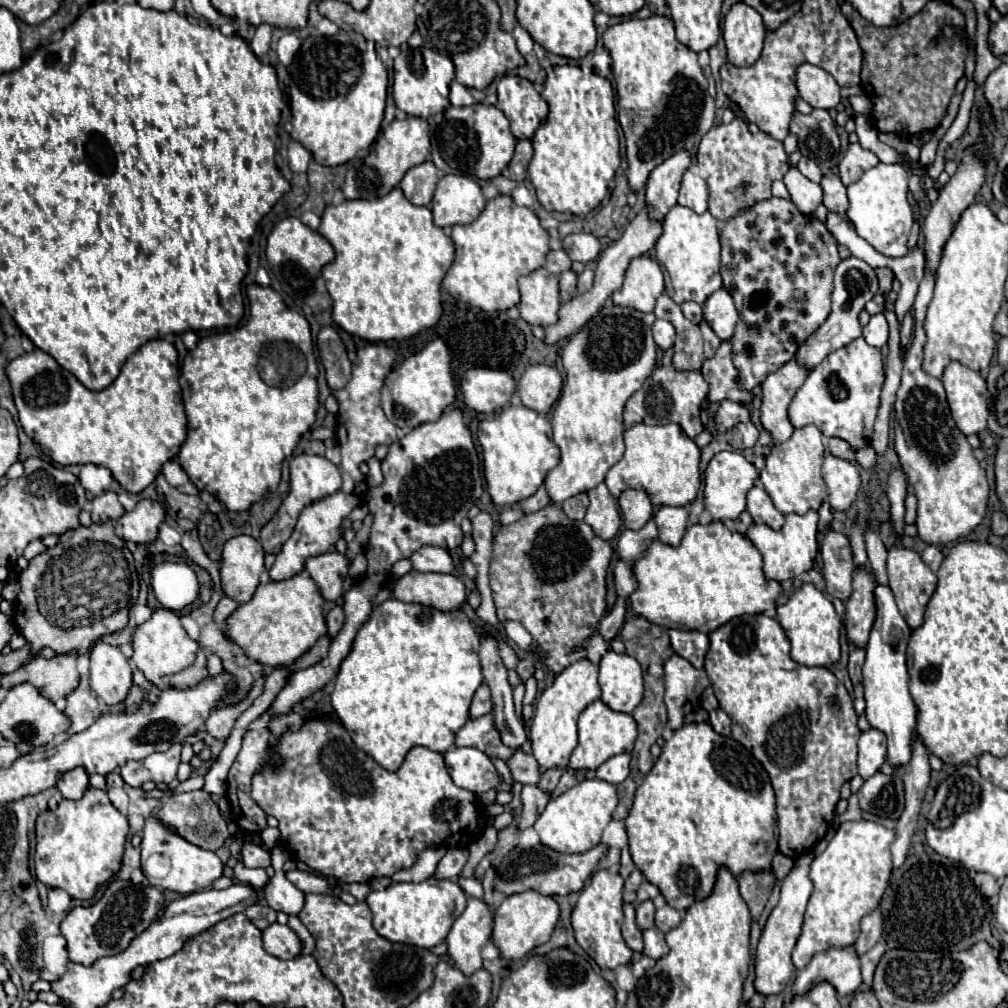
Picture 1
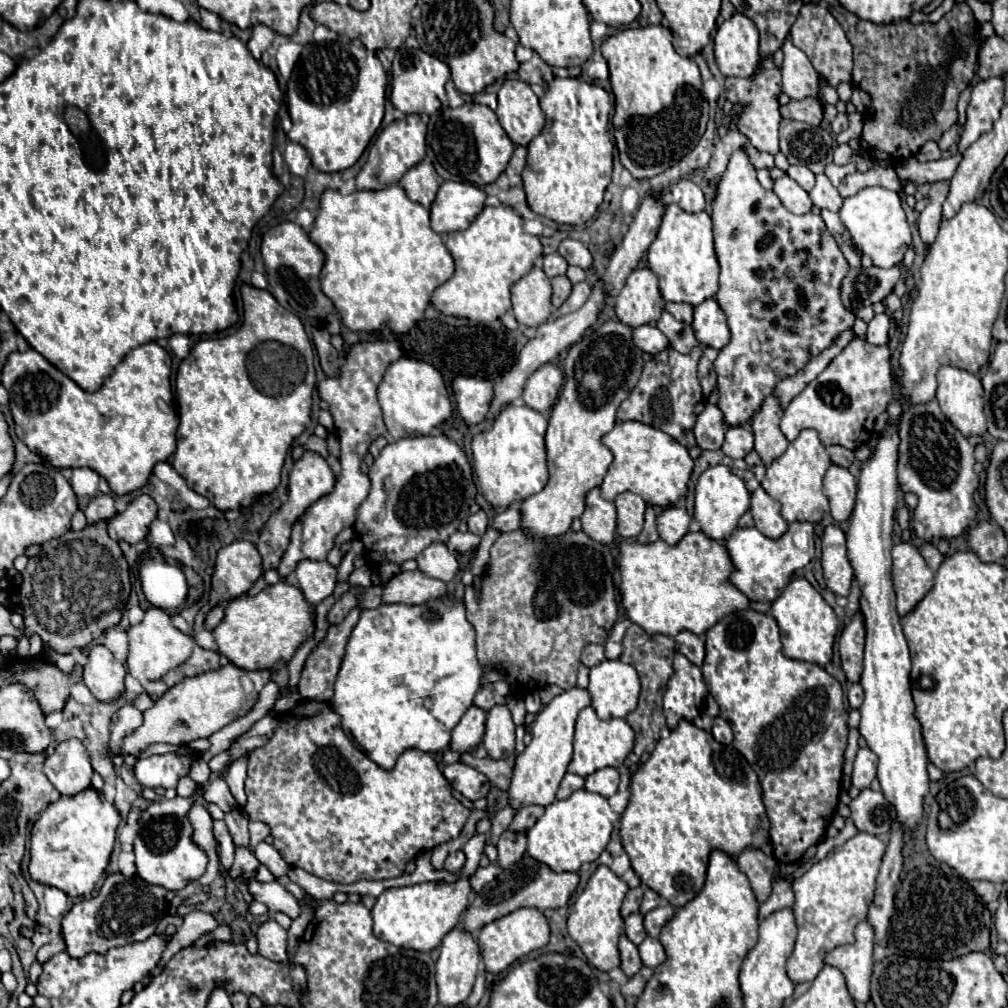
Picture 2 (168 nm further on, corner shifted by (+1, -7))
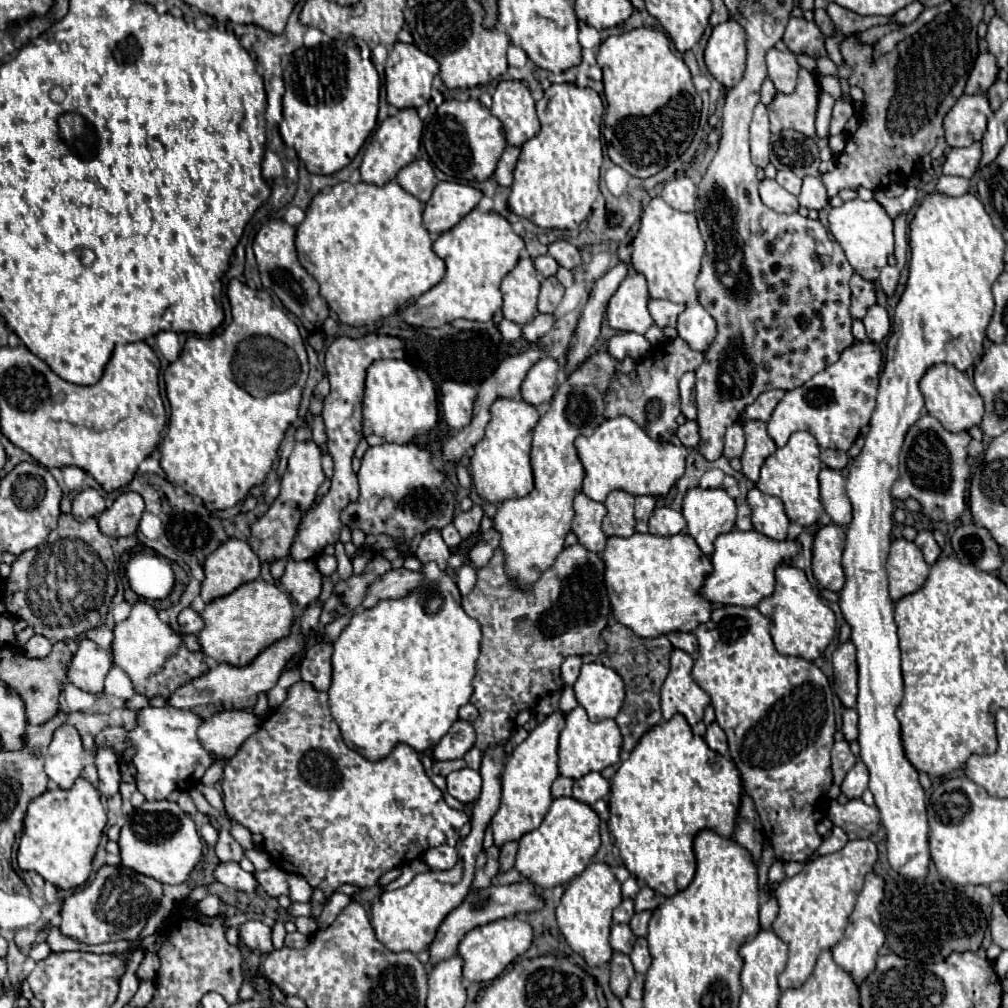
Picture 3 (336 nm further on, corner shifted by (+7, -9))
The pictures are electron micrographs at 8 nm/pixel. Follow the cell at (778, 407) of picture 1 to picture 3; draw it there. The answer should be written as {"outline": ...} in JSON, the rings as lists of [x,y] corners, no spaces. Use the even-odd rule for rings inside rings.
{"outline":[[[745,422],[745,452],[741,454],[741,472],[747,480],[759,480],[759,468],[767,456],[771,456],[777,446],[767,434],[765,422]]]}

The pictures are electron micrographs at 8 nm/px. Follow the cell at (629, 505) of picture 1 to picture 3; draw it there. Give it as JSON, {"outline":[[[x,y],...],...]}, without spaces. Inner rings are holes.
{"outline":[[[613,490],[605,500],[607,514],[603,518],[603,532],[607,537],[629,537],[635,532],[633,496],[623,490]]]}

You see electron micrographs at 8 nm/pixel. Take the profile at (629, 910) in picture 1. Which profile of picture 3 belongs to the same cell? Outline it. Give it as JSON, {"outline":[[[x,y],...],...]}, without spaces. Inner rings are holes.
{"outline":[[[615,952],[609,962],[609,970],[611,970],[611,990],[621,1000],[627,996],[627,988],[635,976],[635,970],[631,966],[629,956]]]}

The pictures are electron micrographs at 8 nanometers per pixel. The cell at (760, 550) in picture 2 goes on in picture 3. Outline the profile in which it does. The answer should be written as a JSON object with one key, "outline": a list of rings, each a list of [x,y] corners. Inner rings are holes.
{"outline":[[[735,528],[727,534],[721,534],[715,540],[715,552],[711,556],[713,572],[705,578],[699,594],[711,604],[733,604],[733,606],[753,608],[759,604],[759,600],[773,594],[775,566],[793,558],[799,550],[801,544],[797,540],[787,538],[783,542],[775,542],[755,530],[741,532]]]}

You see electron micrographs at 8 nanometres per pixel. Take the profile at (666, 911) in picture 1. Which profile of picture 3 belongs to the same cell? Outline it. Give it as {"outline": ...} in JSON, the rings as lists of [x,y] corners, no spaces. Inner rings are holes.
{"outline":[[[639,912],[631,918],[629,926],[633,930],[635,936],[647,936],[647,924],[649,924],[649,918],[651,918],[651,912]]]}

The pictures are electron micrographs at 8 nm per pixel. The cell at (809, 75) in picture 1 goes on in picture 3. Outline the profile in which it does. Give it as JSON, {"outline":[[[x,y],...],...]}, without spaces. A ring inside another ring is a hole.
{"outline":[[[771,48],[765,56],[767,62],[767,72],[775,88],[783,94],[791,94],[797,84],[797,70],[799,64],[791,52],[781,52],[777,48]]]}

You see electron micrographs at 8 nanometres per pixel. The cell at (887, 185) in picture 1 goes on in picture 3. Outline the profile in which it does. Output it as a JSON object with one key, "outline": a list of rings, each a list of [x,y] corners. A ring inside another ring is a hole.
{"outline":[[[855,198],[829,212],[829,230],[845,252],[847,262],[853,266],[855,274],[865,280],[877,280],[881,268],[887,264],[887,256],[893,252],[893,220],[887,216],[883,206],[875,200],[863,202]]]}

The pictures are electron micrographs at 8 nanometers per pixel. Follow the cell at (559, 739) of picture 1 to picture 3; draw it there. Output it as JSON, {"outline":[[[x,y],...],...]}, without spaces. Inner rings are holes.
{"outline":[[[553,712],[545,718],[531,734],[529,738],[519,744],[511,758],[505,764],[505,770],[501,774],[501,804],[495,812],[491,826],[493,826],[493,838],[495,846],[501,848],[507,842],[519,840],[523,834],[535,830],[539,822],[543,820],[543,814],[547,814],[553,796],[551,796],[551,784],[559,776],[557,770],[557,746],[559,746],[559,732],[563,730],[565,716]]]}

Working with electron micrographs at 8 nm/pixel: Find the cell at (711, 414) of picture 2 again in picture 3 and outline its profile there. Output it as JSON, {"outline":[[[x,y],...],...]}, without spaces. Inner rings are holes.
{"outline":[[[687,420],[685,424],[681,424],[681,426],[677,428],[677,438],[681,440],[683,446],[687,446],[687,448],[697,448],[697,444],[699,444],[699,426],[697,426],[697,422]]]}

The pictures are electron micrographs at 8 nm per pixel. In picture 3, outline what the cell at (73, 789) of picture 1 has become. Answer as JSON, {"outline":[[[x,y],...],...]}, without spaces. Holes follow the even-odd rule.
{"outline":[[[71,724],[55,730],[45,756],[45,774],[63,790],[71,788],[85,768],[83,744],[79,732]]]}

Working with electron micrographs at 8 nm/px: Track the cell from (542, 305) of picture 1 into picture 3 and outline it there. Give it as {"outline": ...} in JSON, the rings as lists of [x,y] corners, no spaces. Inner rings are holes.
{"outline":[[[523,256],[517,266],[501,282],[503,316],[519,326],[533,320],[537,312],[539,276],[529,256]]]}

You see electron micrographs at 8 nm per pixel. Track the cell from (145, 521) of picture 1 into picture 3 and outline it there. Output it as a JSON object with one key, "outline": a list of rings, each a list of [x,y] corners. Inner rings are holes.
{"outline":[[[123,492],[111,508],[103,510],[103,514],[97,518],[99,528],[103,534],[111,538],[123,538],[135,534],[141,514],[145,510],[143,498],[137,492]]]}

